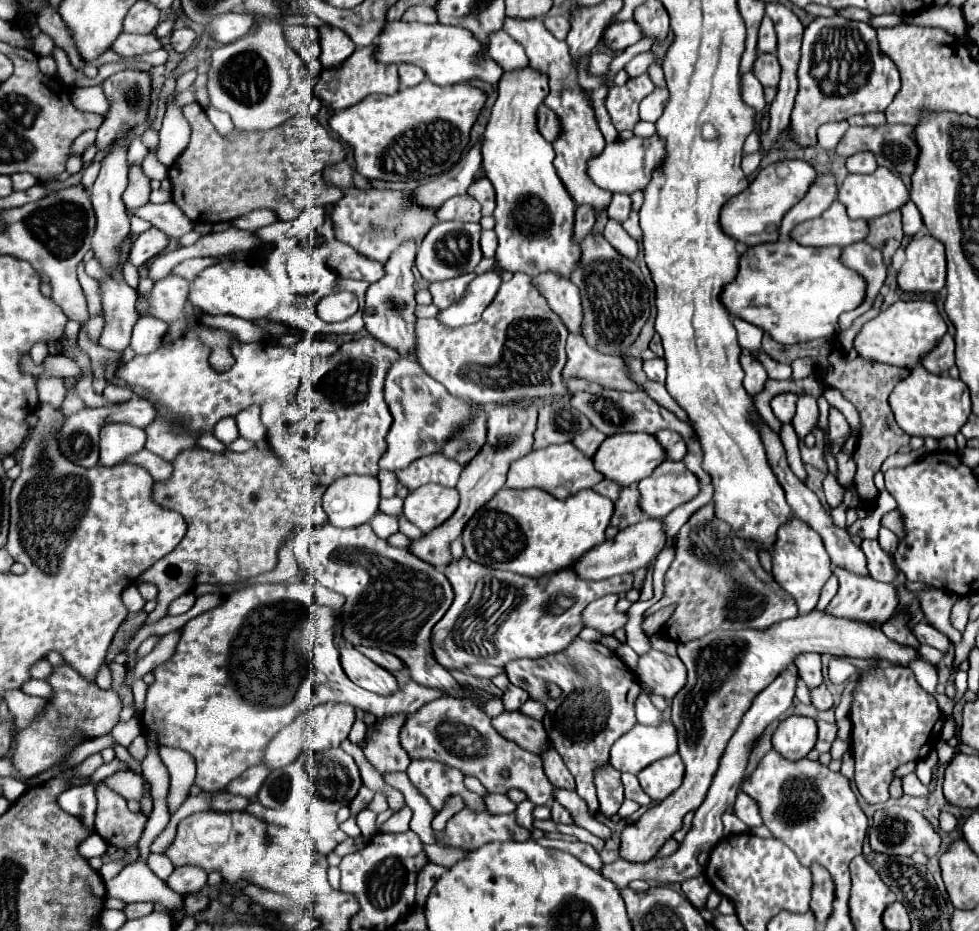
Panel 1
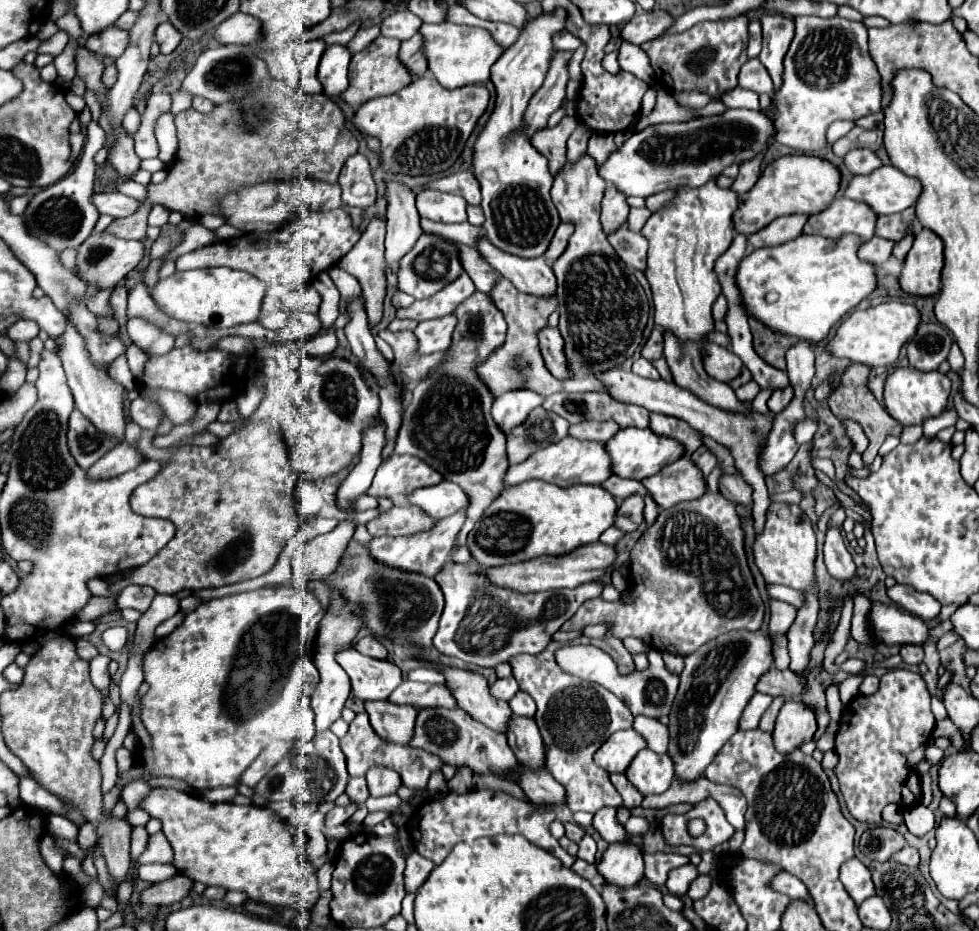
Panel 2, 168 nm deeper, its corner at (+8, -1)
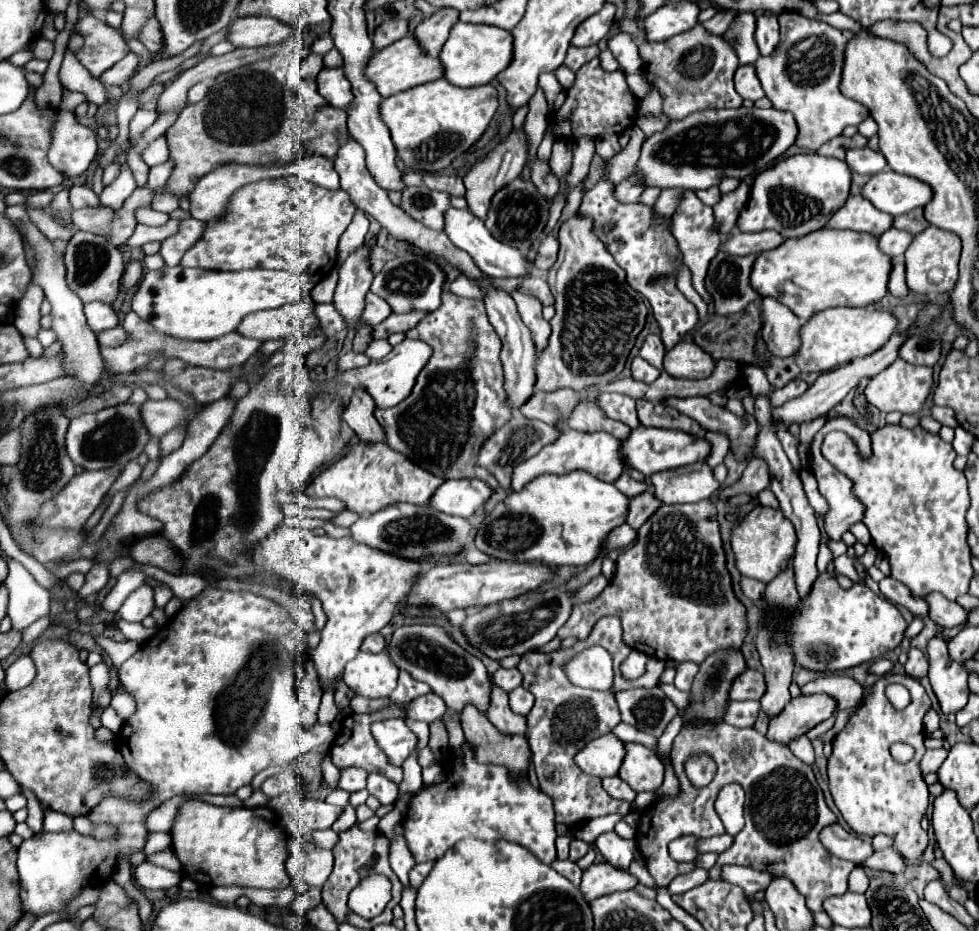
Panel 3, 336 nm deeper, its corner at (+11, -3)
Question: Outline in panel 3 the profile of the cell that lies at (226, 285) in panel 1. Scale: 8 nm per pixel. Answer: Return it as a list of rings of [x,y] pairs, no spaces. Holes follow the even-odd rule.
[[[251,260],[251,268],[245,270],[197,270],[197,268],[181,268],[181,266],[163,266],[159,270],[145,272],[137,292],[133,294],[131,308],[137,316],[153,324],[157,332],[165,332],[167,336],[177,336],[181,340],[213,340],[233,332],[239,322],[257,310],[279,308],[283,304],[291,304],[303,298],[299,276],[289,274],[285,270],[271,270],[263,266],[264,260]]]

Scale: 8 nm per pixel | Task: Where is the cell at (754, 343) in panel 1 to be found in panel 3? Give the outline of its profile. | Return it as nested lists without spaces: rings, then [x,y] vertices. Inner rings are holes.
[[[687,190],[683,200],[681,200],[681,206],[677,208],[675,212],[675,238],[679,242],[679,248],[683,252],[683,262],[685,266],[691,270],[693,274],[693,286],[695,290],[703,296],[705,302],[712,302],[712,297],[705,290],[705,276],[707,276],[707,268],[709,268],[709,262],[713,260],[713,256],[719,252],[719,244],[721,244],[721,238],[719,238],[719,232],[715,230],[715,218],[713,218],[713,208],[711,206],[705,206],[697,196],[695,192]]]

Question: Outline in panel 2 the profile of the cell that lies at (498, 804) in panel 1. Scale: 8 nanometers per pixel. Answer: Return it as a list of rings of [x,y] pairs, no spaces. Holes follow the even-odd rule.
[[[460,768],[456,776],[448,782],[448,786],[456,794],[466,794],[468,790],[472,790],[472,772],[468,768]]]

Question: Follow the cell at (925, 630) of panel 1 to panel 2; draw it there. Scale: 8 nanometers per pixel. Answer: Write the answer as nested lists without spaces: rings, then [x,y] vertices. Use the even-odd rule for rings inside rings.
[[[872,604],[870,626],[884,644],[926,644],[928,624],[896,606]]]

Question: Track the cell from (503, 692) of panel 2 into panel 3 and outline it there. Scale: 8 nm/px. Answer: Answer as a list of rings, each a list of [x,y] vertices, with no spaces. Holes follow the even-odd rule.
[[[499,668],[495,674],[493,674],[493,682],[503,688],[505,692],[511,692],[513,688],[521,686],[521,672],[517,668]]]

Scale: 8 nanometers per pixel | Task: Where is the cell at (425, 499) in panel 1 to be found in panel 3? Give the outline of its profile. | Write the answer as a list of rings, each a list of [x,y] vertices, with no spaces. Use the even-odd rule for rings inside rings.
[[[447,480],[431,498],[431,506],[451,516],[471,518],[477,512],[477,508],[483,508],[489,502],[491,496],[493,490],[489,488],[489,484],[485,484],[485,480]]]

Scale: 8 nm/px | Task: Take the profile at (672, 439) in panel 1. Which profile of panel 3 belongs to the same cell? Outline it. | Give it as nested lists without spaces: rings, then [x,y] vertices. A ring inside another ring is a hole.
[[[637,400],[637,414],[639,422],[643,426],[655,426],[655,428],[671,428],[671,430],[683,430],[695,436],[705,436],[705,428],[697,424],[693,418],[669,408],[663,402],[649,402],[649,400]]]

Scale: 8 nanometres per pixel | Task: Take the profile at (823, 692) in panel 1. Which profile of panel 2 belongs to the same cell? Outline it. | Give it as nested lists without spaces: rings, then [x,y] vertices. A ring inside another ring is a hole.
[[[768,670],[760,682],[758,682],[758,692],[770,694],[770,696],[780,696],[784,700],[800,698],[806,692],[806,678],[790,672],[790,670]]]

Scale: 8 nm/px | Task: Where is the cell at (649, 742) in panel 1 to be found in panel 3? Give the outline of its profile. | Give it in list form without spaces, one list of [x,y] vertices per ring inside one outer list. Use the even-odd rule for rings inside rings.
[[[605,734],[595,740],[589,740],[577,752],[575,764],[591,776],[605,778],[605,776],[617,776],[623,756],[625,756],[623,742],[613,734]]]

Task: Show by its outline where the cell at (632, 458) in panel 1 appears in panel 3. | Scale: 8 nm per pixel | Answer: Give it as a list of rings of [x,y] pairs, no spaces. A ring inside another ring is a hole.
[[[637,426],[629,434],[629,438],[621,444],[621,456],[623,456],[623,462],[631,464],[645,476],[651,476],[655,472],[681,468],[693,462],[703,462],[703,458],[709,456],[709,442],[705,438],[697,438],[681,430],[665,430],[665,428],[659,430],[659,428]]]

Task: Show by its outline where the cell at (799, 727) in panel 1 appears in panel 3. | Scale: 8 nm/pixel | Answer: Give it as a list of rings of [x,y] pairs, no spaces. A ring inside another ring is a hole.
[[[827,694],[793,698],[785,710],[769,722],[767,738],[787,744],[789,740],[807,734],[819,722],[831,718],[837,710],[837,702]]]

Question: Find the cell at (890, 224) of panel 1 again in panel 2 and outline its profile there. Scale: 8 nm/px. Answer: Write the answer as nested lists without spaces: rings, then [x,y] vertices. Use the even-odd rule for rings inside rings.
[[[908,208],[908,210],[898,212],[898,214],[890,214],[890,216],[878,216],[878,220],[876,220],[876,236],[898,242],[904,236],[906,226],[912,224],[914,220],[916,220],[914,218],[914,208]]]

